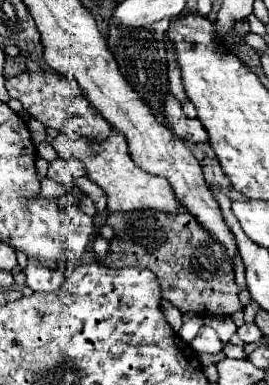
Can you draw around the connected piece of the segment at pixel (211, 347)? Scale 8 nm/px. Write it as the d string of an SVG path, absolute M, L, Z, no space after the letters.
M202 326L200 332L196 334L196 338L190 342L190 346L194 348L194 352L202 354L202 352L208 352L208 354L218 354L222 350L222 342L218 338L218 334L210 328L210 326Z

